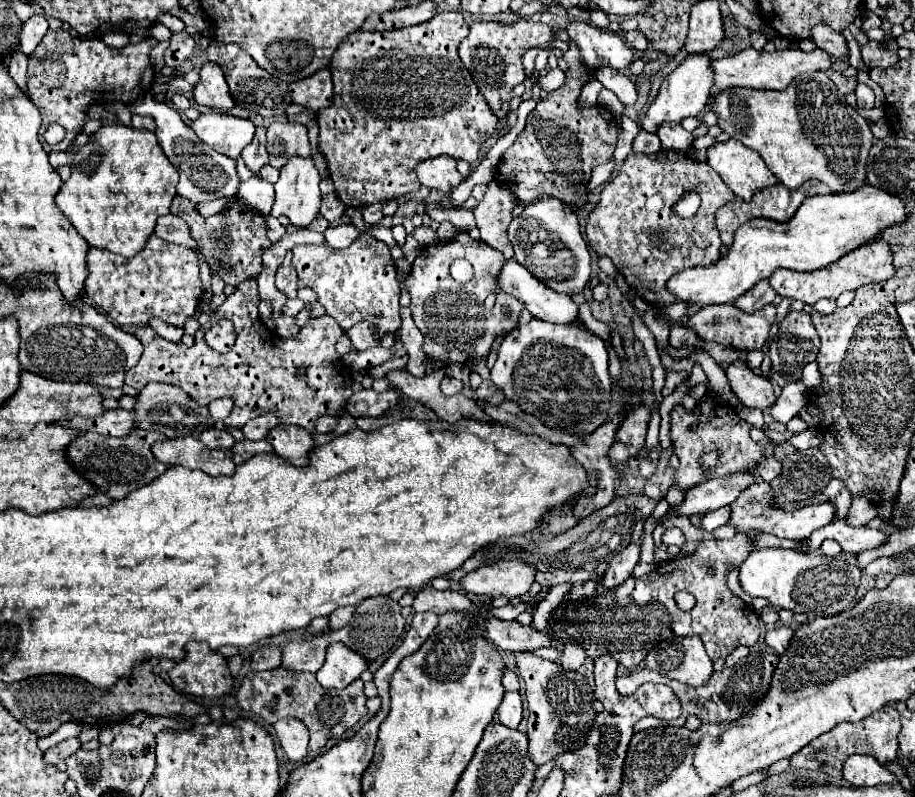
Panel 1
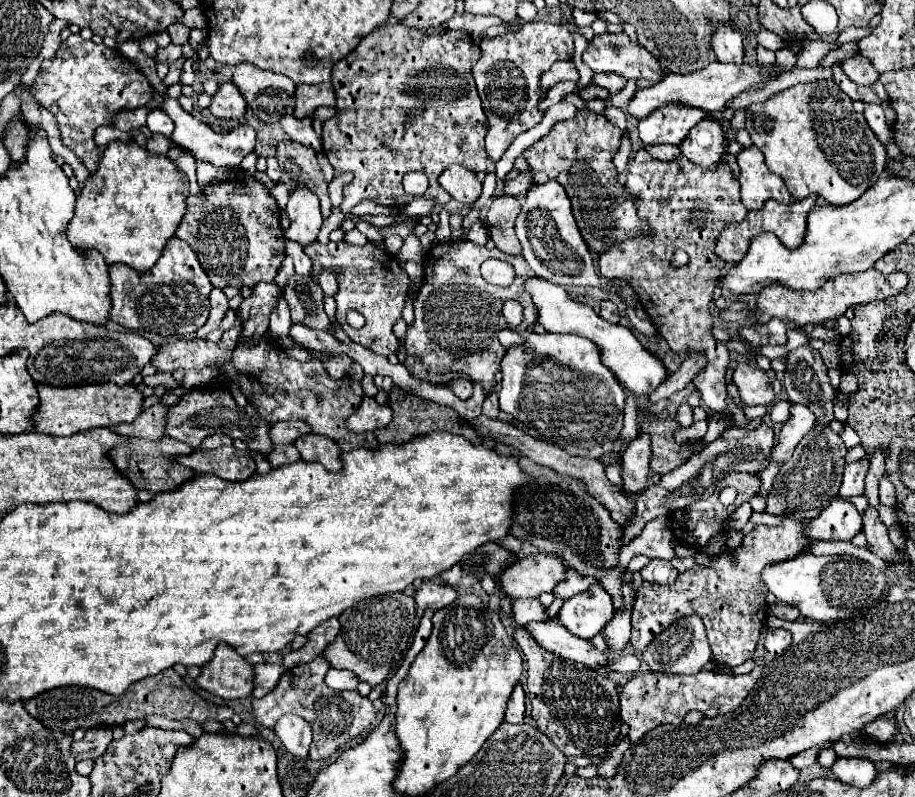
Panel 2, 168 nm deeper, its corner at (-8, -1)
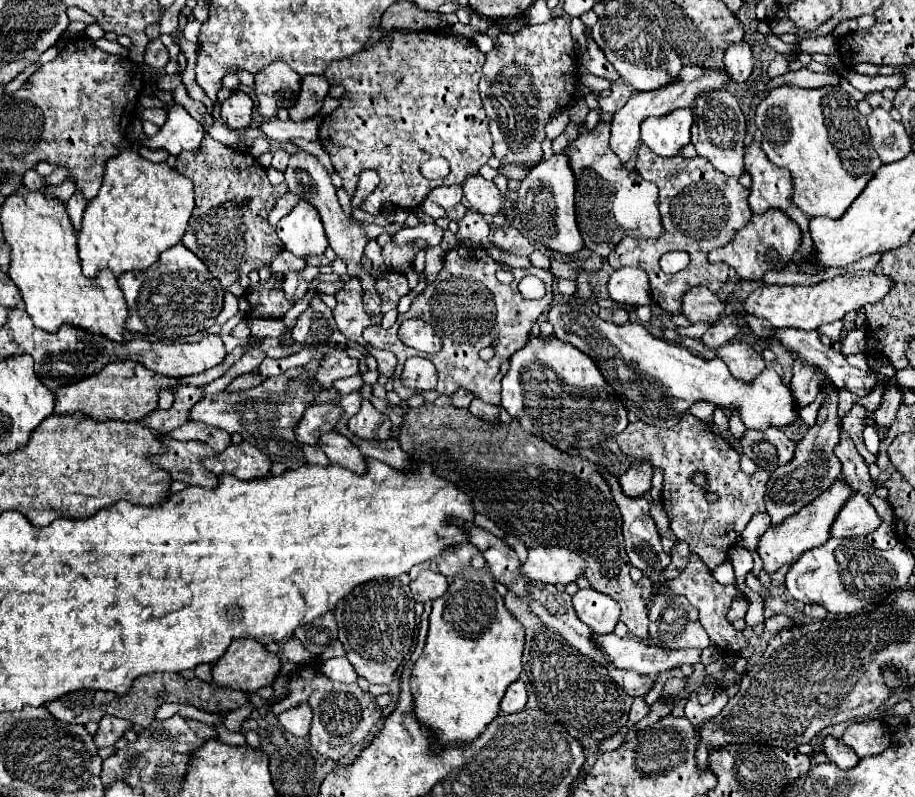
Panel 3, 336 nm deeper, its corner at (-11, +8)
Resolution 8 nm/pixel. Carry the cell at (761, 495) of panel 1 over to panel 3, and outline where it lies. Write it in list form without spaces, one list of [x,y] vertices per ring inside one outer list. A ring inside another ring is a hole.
[[[852,494],[850,500],[840,508],[830,528],[832,538],[856,538],[866,536],[882,524],[874,506],[864,498]]]

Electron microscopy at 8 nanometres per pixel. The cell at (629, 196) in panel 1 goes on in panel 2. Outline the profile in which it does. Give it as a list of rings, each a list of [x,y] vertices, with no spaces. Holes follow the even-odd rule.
[[[641,147],[627,171],[625,187],[637,195],[639,217],[645,217],[651,235],[627,239],[613,245],[599,257],[599,271],[605,279],[625,279],[637,293],[645,313],[657,327],[659,335],[669,343],[669,347],[683,357],[689,357],[697,349],[707,351],[707,367],[693,379],[695,387],[701,391],[703,403],[721,413],[725,413],[725,369],[729,365],[729,353],[725,343],[711,335],[711,305],[715,285],[721,277],[725,261],[715,257],[713,249],[721,235],[721,229],[729,223],[743,221],[747,215],[741,203],[739,183],[733,179],[729,165],[715,171],[701,169],[689,159],[681,157],[669,163],[653,159],[645,147]],[[675,249],[683,249],[689,255],[689,265],[675,269],[671,267],[671,257]],[[687,347],[693,351],[689,353]]]

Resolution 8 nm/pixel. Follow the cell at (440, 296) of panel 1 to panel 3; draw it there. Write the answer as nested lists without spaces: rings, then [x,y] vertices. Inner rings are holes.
[[[456,246],[456,248],[452,248],[452,250],[446,252],[446,256],[444,256],[444,266],[442,266],[440,274],[436,276],[436,280],[434,280],[432,284],[428,284],[428,286],[424,288],[424,292],[422,292],[420,296],[414,298],[410,310],[408,310],[406,314],[398,314],[394,326],[390,326],[390,328],[382,328],[382,324],[368,326],[368,328],[364,330],[364,340],[366,340],[366,344],[370,344],[370,346],[374,346],[374,348],[392,350],[392,352],[396,354],[396,358],[398,358],[398,368],[402,370],[402,368],[404,368],[404,362],[406,362],[410,356],[422,356],[422,352],[418,352],[418,350],[414,350],[414,348],[402,344],[400,338],[398,338],[398,328],[400,328],[400,324],[402,324],[404,320],[408,320],[408,318],[420,318],[420,320],[428,322],[428,324],[434,328],[436,336],[438,336],[438,338],[442,340],[442,344],[444,344],[440,352],[426,356],[426,358],[436,366],[436,370],[438,370],[438,386],[436,386],[434,390],[426,390],[426,392],[424,392],[424,398],[430,402],[430,400],[434,400],[434,398],[440,396],[440,394],[454,394],[458,388],[466,388],[466,390],[474,392],[478,398],[482,398],[482,400],[488,402],[488,404],[500,404],[500,380],[502,380],[500,364],[502,364],[504,360],[508,360],[516,350],[524,348],[524,344],[528,342],[528,332],[530,332],[530,328],[538,322],[538,318],[540,318],[540,316],[550,308],[550,304],[552,304],[552,284],[554,284],[554,276],[552,276],[550,270],[546,270],[546,268],[538,268],[538,266],[530,266],[530,268],[508,268],[508,266],[496,262],[496,260],[488,254],[488,250],[484,250],[484,248],[478,248],[478,246],[472,246],[472,248],[468,248],[468,246]],[[498,268],[506,268],[506,270],[512,272],[512,276],[514,276],[512,284],[502,284],[502,282],[496,280],[494,274],[496,274]],[[526,274],[534,274],[534,276],[538,276],[538,278],[544,280],[544,284],[546,284],[546,296],[544,296],[542,300],[526,300],[526,298],[522,298],[522,294],[518,292],[518,282],[520,282]],[[494,340],[498,340],[494,358],[488,360],[488,362],[480,360],[478,352],[480,352],[484,346],[490,346]]]

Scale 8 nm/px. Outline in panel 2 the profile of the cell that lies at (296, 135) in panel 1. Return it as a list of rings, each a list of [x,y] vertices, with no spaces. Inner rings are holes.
[[[283,141],[277,145],[275,157],[281,165],[279,185],[271,189],[271,195],[275,197],[277,205],[283,209],[287,205],[289,193],[295,189],[295,185],[305,185],[319,197],[323,219],[327,219],[331,215],[333,207],[331,207],[331,199],[327,195],[327,181],[321,173],[315,151],[311,147],[295,143],[295,141]]]

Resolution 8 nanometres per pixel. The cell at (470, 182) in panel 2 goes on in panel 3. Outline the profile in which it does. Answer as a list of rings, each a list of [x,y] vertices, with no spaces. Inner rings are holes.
[[[472,174],[462,182],[462,190],[464,190],[464,198],[466,204],[474,210],[478,210],[484,216],[494,216],[496,212],[504,210],[506,218],[510,220],[514,216],[512,212],[512,204],[502,204],[500,200],[500,192],[494,186],[492,180],[482,178],[480,174]]]

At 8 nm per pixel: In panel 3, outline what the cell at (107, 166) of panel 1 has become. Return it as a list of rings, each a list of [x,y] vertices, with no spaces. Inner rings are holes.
[[[124,148],[106,162],[102,188],[84,210],[78,232],[84,276],[94,278],[102,268],[110,268],[116,276],[148,268],[160,252],[182,240],[192,210],[194,190],[184,174],[168,164],[144,160],[134,148]]]

